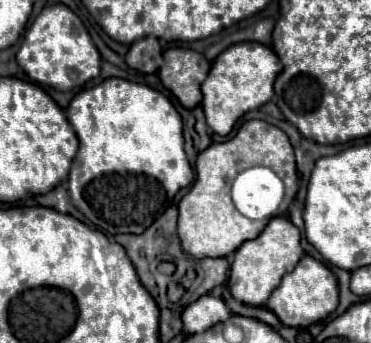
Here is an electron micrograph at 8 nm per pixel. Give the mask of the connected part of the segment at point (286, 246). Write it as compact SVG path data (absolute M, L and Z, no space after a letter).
M272 217L256 239L242 243L242 247L234 253L228 277L228 289L232 297L244 305L262 307L272 291L280 285L282 277L296 267L302 255L304 251L300 247L300 231L290 223L290 219Z

